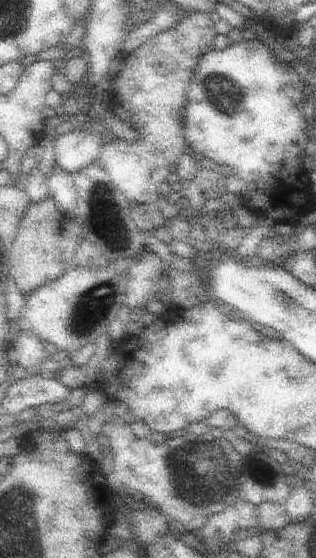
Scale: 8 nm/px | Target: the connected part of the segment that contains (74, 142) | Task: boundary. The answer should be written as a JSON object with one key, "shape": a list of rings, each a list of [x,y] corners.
{"shape":[[[73,129],[65,135],[59,135],[51,139],[55,145],[55,163],[59,163],[65,171],[77,173],[99,159],[101,155],[101,141],[103,137],[99,131],[85,133],[79,129]]]}

